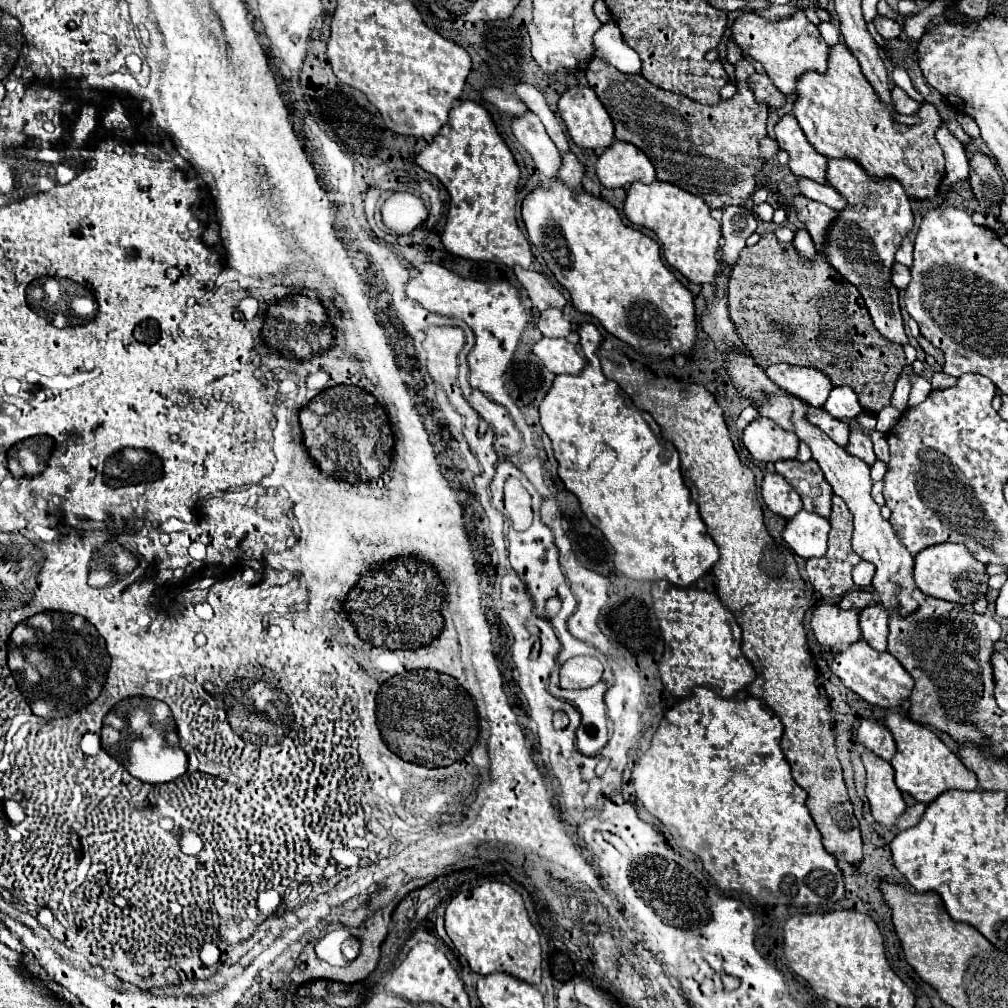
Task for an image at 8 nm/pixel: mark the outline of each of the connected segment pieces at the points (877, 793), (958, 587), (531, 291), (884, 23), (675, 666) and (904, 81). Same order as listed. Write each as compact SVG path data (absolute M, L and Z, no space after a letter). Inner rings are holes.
M870 750L862 752L862 762L868 774L866 796L870 800L872 816L876 818L878 824L892 828L900 812L904 812L906 808L902 800L902 792L894 784L894 768L890 766L890 762L882 760Z
M942 542L938 546L928 546L914 556L914 580L916 586L932 598L956 602L956 604L974 604L978 598L988 592L988 574L986 566L978 562L964 544Z
M514 266L514 274L520 280L520 284L526 288L528 298L534 302L538 310L546 308L564 308L566 298L562 292L548 282L548 278L536 270L526 270L522 266Z
M878 16L876 22L874 22L878 34L884 38L884 40L894 40L894 38L900 38L900 24L894 22L894 20L888 20L888 18L882 18Z
M656 580L652 582L652 598L666 647L658 670L660 680L670 694L686 698L694 686L706 686L718 696L730 698L756 678L754 668L740 648L742 630L716 592L692 586L680 588L668 580Z
M896 67L892 73L892 79L895 85L901 87L911 98L918 101L921 105L923 103L923 98L920 93L918 93L912 86L910 77L908 76L906 70L900 67Z

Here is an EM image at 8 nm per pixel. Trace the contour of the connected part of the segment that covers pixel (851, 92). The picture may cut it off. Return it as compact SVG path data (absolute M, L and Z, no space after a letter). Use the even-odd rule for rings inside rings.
M842 42L832 46L826 76L808 72L798 80L794 116L812 148L822 156L856 160L870 178L894 178L902 184L908 196L920 202L932 200L938 194L946 170L942 148L934 138L936 128L942 124L936 108L924 104L918 110L918 118L922 118L918 126L896 122L892 108L876 96L862 74L858 60Z

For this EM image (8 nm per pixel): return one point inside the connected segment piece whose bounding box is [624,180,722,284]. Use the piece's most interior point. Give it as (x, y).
(690, 238)

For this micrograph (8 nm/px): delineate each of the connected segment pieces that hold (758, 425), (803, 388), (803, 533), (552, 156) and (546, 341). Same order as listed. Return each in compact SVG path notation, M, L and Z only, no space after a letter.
M758 416L744 428L742 442L752 458L760 462L780 462L796 458L800 444L794 432L780 428L774 420L764 416Z
M772 364L766 368L766 374L782 390L786 390L788 394L816 408L822 408L822 404L828 398L828 392L832 390L830 378L816 368L804 368L804 366L792 366L792 364Z
M800 510L796 516L792 516L782 532L784 542L802 558L814 558L824 556L828 544L828 532L830 522L824 520L818 514Z
M528 112L526 116L512 120L512 130L516 140L532 154L542 180L556 180L562 166L562 156L544 132L544 124L540 124L540 118L536 118L534 112Z
M542 338L532 346L532 352L554 374L578 374L586 364L576 346L564 338Z

